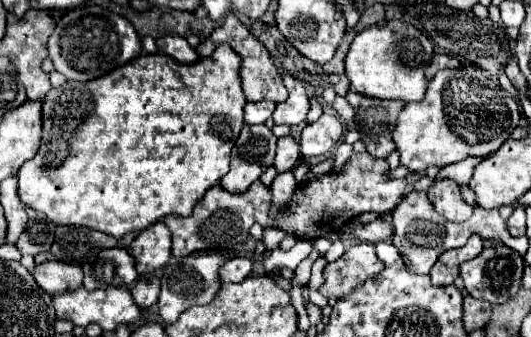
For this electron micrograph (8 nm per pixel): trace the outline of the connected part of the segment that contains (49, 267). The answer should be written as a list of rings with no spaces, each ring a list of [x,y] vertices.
[[[45,261],[41,265],[35,265],[33,277],[43,291],[49,295],[59,295],[81,287],[83,269],[79,265],[69,265],[63,261]]]

